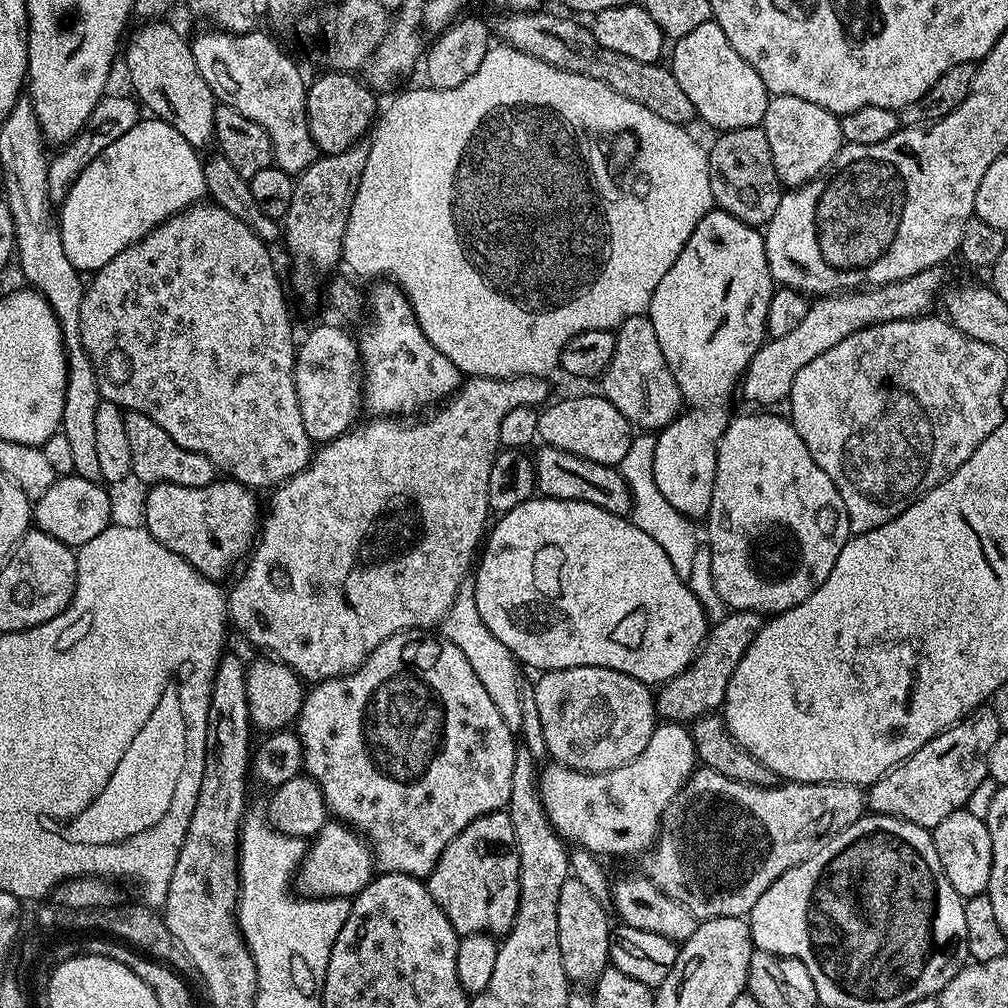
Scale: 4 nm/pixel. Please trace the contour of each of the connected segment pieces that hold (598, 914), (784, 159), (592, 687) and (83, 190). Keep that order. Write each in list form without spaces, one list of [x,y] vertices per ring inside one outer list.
[[[569,878],[562,882],[562,894],[558,894],[558,950],[562,950],[562,970],[566,970],[569,981],[576,986],[595,985],[596,979],[610,966],[610,938],[613,925],[608,924],[609,909],[581,882]]]
[[[772,96],[766,106],[764,123],[766,142],[770,142],[770,158],[774,158],[774,170],[781,185],[791,190],[823,177],[831,169],[834,158],[844,147],[840,129],[840,117],[833,112],[806,102],[806,98]]]
[[[598,666],[559,668],[553,672],[541,671],[534,680],[534,702],[538,702],[538,718],[542,718],[542,734],[546,738],[548,756],[555,763],[565,764],[579,772],[605,772],[626,766],[650,742],[658,723],[654,692],[649,685],[630,678],[618,670]]]
[[[141,118],[133,129],[126,134],[122,134],[122,138],[118,138],[118,142],[113,142],[111,146],[106,146],[106,150],[102,150],[102,154],[98,154],[98,158],[94,158],[94,162],[90,162],[90,166],[86,166],[86,170],[82,170],[82,174],[74,182],[70,194],[66,194],[63,204],[59,205],[58,231],[62,238],[62,246],[66,250],[66,258],[70,258],[70,262],[75,266],[77,272],[95,274],[99,268],[106,266],[106,262],[110,262],[110,258],[114,258],[122,250],[126,250],[144,236],[150,235],[163,220],[177,216],[184,209],[203,201],[205,196],[204,165],[201,153],[192,148],[190,142],[186,142],[186,138],[182,138],[182,134],[178,134],[178,130],[174,130],[174,126],[170,126],[166,121],[155,118]]]

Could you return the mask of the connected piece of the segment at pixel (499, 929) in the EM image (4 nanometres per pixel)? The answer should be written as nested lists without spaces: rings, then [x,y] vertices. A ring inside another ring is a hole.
[[[507,811],[491,812],[467,824],[450,846],[442,850],[426,883],[434,902],[442,906],[446,918],[450,918],[450,926],[460,936],[487,932],[493,938],[500,938],[507,934],[520,901],[518,846]]]

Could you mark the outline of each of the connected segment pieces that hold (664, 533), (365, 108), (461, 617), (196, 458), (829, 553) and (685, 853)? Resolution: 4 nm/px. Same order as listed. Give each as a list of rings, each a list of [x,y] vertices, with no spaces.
[[[633,435],[630,450],[626,450],[618,467],[622,478],[626,478],[626,484],[632,494],[630,513],[632,523],[638,526],[638,530],[642,530],[642,534],[650,534],[650,538],[654,538],[654,542],[658,542],[658,546],[662,546],[666,558],[670,558],[670,566],[674,566],[678,578],[686,582],[690,578],[690,570],[694,566],[694,554],[698,547],[697,525],[678,510],[674,510],[674,506],[670,506],[670,502],[666,502],[666,498],[662,498],[662,490],[658,490],[658,482],[654,482],[655,445],[655,435]]]
[[[328,70],[325,73],[325,76],[320,76],[307,85],[306,110],[313,142],[323,155],[329,156],[361,143],[377,119],[378,107],[376,108],[376,100],[372,97],[373,89],[363,79],[350,72]]]
[[[475,587],[461,588],[459,596],[444,615],[442,635],[454,642],[454,646],[458,646],[462,654],[466,654],[474,674],[478,674],[478,682],[482,682],[486,694],[490,694],[490,702],[494,702],[498,714],[502,714],[502,722],[510,726],[513,734],[519,733],[522,726],[522,668],[516,657],[510,654],[510,650],[506,650],[506,646],[502,646],[502,642],[498,642],[498,638],[494,638],[494,634],[486,630],[486,622],[482,622],[482,614],[478,614]]]
[[[125,411],[126,434],[130,437],[130,454],[132,455],[132,476],[140,479],[144,486],[153,484],[177,484],[178,486],[206,486],[217,479],[218,470],[206,458],[197,452],[186,450],[158,426],[146,414]]]
[[[756,410],[753,416],[736,416],[733,415],[728,421],[726,430],[718,442],[718,458],[716,459],[716,473],[714,474],[714,498],[710,498],[710,510],[706,517],[708,524],[708,540],[706,546],[712,551],[712,569],[714,570],[714,586],[718,594],[729,609],[741,612],[750,610],[761,614],[775,614],[785,612],[798,602],[806,602],[826,578],[830,578],[830,570],[834,570],[834,562],[838,562],[838,554],[842,554],[842,546],[850,538],[850,529],[848,526],[848,515],[846,506],[842,502],[842,494],[838,494],[838,486],[830,482],[830,474],[814,462],[810,450],[806,450],[806,442],[798,438],[798,430],[793,426],[791,419],[780,416],[771,416],[771,411]]]
[[[697,767],[674,800],[664,809],[662,823],[650,851],[643,857],[643,875],[658,890],[682,902],[700,920],[723,916],[747,917],[752,907],[786,870],[806,862],[830,838],[842,834],[866,812],[866,792],[859,784],[798,784],[781,782],[775,788],[734,782],[713,768]]]

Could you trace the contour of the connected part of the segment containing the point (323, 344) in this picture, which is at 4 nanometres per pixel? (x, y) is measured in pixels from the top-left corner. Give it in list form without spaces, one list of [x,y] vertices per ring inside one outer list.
[[[336,324],[318,325],[305,340],[299,341],[296,349],[296,389],[304,425],[313,442],[337,440],[357,423],[356,411],[361,411],[362,408],[362,376],[358,371],[361,363],[360,349],[354,336],[343,332],[339,328],[341,325]]]

